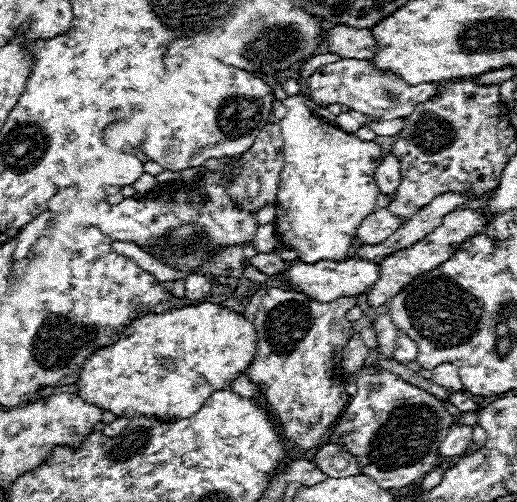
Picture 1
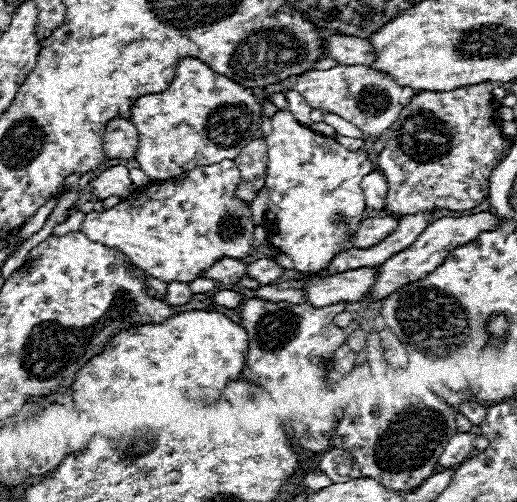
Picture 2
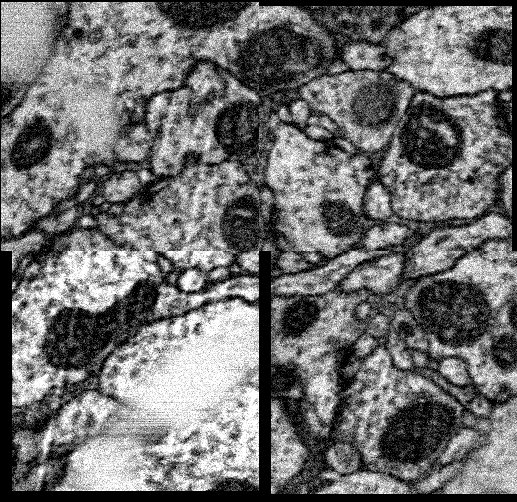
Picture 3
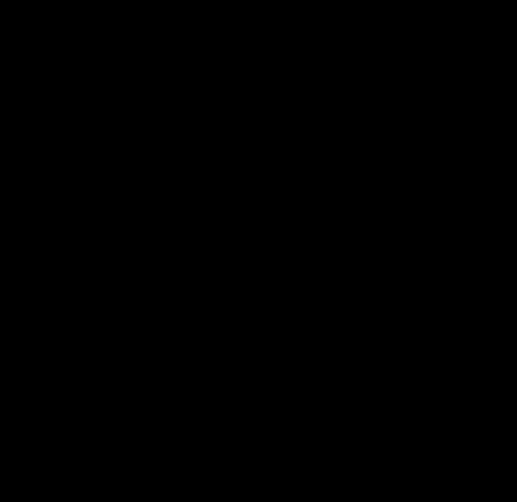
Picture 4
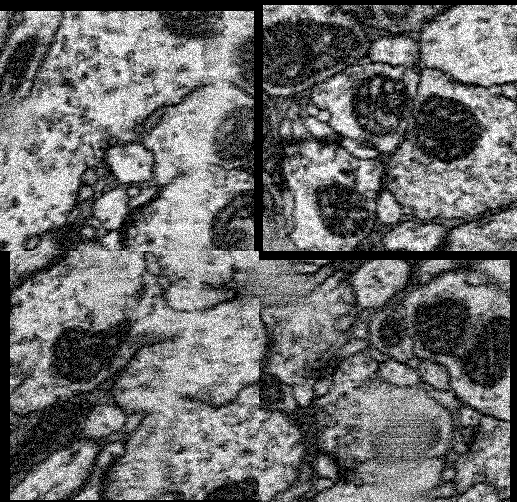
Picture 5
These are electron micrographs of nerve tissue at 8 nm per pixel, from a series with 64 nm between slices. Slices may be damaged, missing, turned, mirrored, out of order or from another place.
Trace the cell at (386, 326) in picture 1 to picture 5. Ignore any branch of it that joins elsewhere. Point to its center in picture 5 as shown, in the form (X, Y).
(399, 375)

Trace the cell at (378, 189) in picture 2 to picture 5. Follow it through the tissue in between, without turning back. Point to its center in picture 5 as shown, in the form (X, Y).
(389, 212)

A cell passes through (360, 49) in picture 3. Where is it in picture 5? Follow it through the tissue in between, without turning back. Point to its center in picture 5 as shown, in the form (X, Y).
(402, 51)

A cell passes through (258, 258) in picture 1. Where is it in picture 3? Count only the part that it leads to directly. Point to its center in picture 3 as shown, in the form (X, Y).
(291, 263)

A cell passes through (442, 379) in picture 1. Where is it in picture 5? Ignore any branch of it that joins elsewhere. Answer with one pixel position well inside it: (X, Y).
(432, 374)

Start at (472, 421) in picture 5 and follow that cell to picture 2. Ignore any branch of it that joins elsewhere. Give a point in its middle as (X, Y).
(476, 413)

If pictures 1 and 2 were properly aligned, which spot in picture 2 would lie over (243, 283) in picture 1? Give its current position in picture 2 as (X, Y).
(231, 290)

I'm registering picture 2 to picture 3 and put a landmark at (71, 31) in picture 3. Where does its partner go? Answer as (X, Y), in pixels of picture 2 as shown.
(62, 31)

